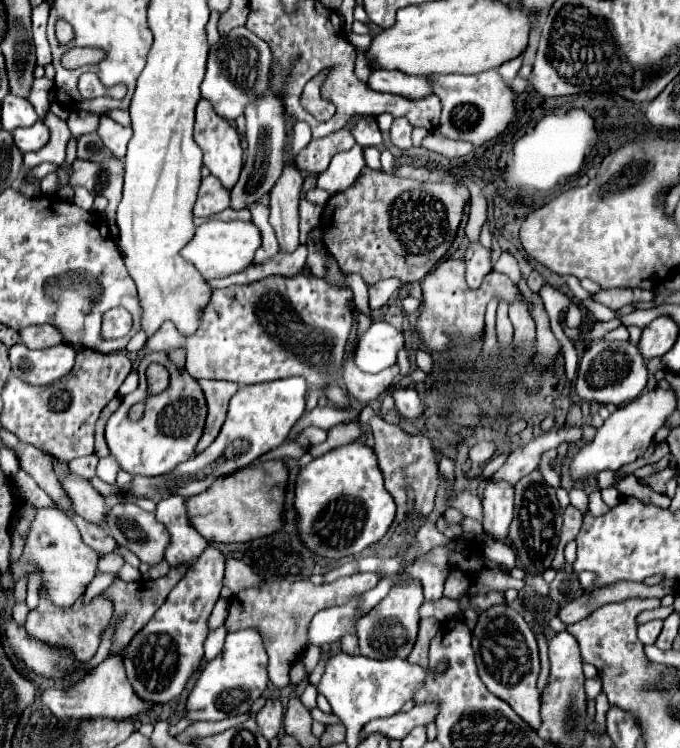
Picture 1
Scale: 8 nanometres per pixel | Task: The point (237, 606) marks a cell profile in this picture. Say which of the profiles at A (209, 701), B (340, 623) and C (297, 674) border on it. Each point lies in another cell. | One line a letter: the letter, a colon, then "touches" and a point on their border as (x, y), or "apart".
A: touches (262, 645)
B: touches (323, 609)
C: touches (289, 670)

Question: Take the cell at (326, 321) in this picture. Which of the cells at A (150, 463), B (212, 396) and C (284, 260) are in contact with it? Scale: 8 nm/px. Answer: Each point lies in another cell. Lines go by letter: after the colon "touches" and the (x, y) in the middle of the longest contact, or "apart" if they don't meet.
A: touches (191, 376)
B: touches (220, 380)
C: touches (258, 280)

